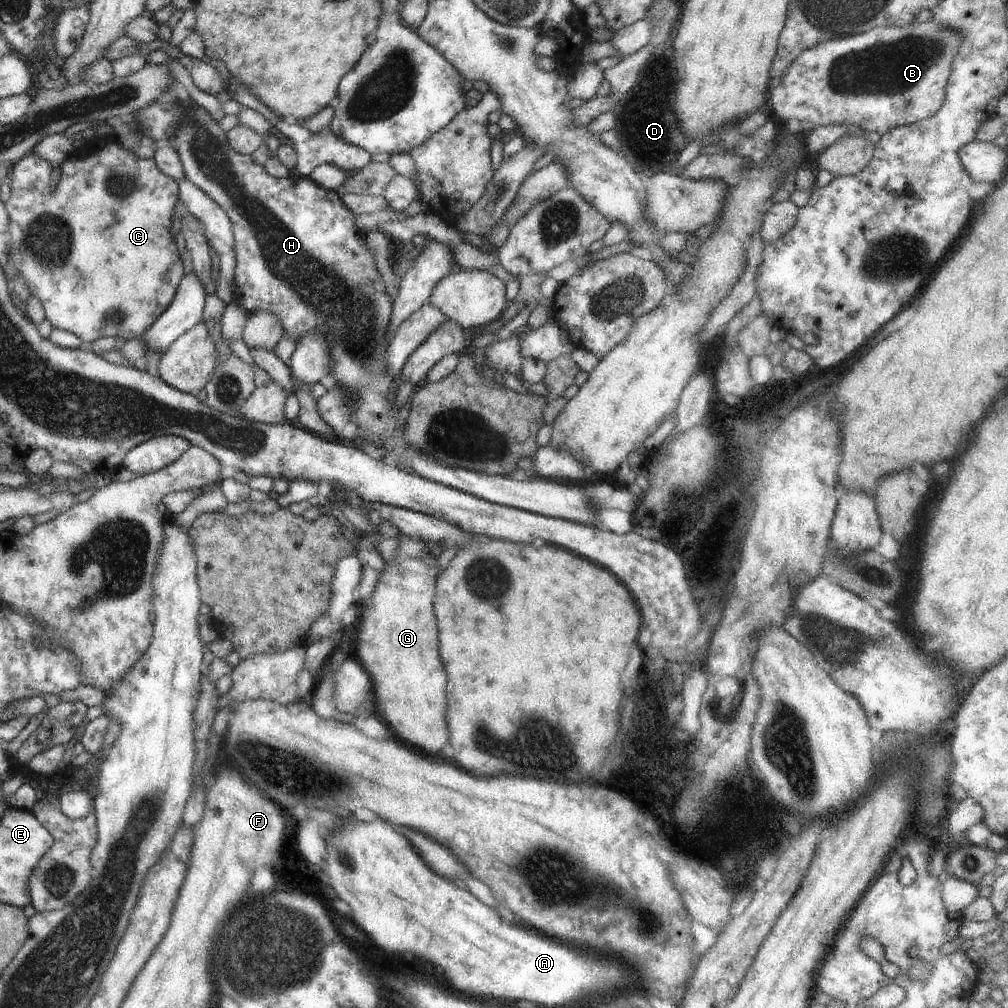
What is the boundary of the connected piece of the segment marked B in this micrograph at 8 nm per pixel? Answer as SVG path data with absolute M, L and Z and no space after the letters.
M913 19L900 27L873 27L853 36L825 40L803 50L787 66L787 70L778 76L779 85L770 86L766 102L780 121L797 121L805 134L816 126L847 124L882 135L887 130L919 122L937 112L945 100L947 76L951 74L951 61L959 50L961 38L963 34L947 30L947 26Z

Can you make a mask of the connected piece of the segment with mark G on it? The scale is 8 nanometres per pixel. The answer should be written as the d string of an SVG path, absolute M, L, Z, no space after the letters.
M399 534L396 537L396 548L394 555L391 559L384 562L383 567L380 569L379 577L374 585L372 594L367 599L361 599L356 604L357 610L361 618L357 620L356 624L359 630L357 630L357 642L355 642L355 651L352 656L356 662L365 670L365 673L369 676L372 685L373 702L381 710L383 718L385 718L386 726L391 728L397 735L400 742L404 745L408 745L410 748L415 749L421 754L429 752L427 756L435 759L437 752L443 752L441 756L445 758L445 749L448 743L446 732L446 708L445 702L443 702L443 690L445 690L445 674L443 674L443 666L439 662L439 656L437 656L437 638L435 638L435 618L431 614L431 600L434 598L434 585L438 576L438 566L436 565L436 558L431 556L428 552L427 542Z

